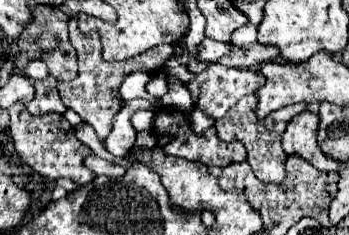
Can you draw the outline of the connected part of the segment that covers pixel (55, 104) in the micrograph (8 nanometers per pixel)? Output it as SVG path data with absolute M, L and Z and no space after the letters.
M47 78L41 82L35 82L35 98L27 104L27 110L35 116L45 114L45 112L59 112L63 114L67 108L59 98L59 92L55 88L57 80L55 78Z

